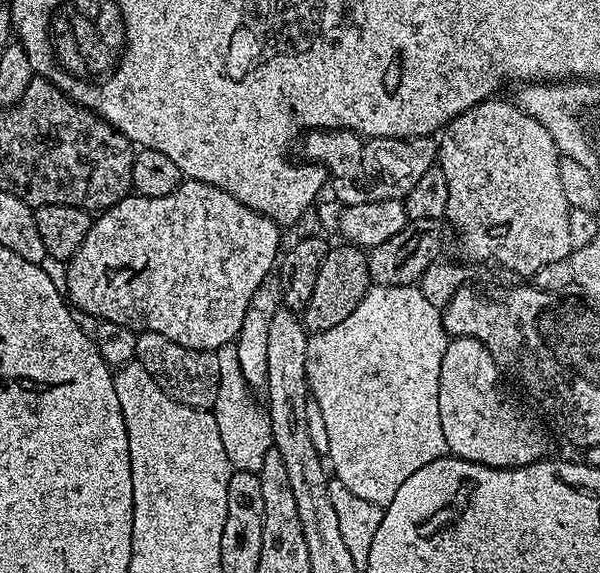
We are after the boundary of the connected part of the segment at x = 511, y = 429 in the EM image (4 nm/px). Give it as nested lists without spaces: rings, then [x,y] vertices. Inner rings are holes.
[[[451,338],[448,341],[441,360],[439,381],[441,432],[448,451],[456,458],[506,470],[544,461],[551,450],[552,435],[548,427],[538,417],[530,418],[507,395],[499,378],[501,371],[493,356],[489,356],[485,344],[472,338]]]

